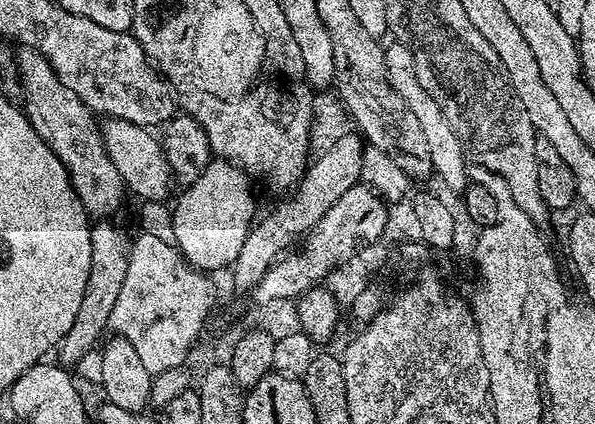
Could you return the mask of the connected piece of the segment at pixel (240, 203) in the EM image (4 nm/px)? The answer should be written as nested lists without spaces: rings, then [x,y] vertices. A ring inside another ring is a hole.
[[[212,159],[209,166],[197,178],[197,182],[186,185],[171,212],[173,241],[184,260],[193,268],[208,274],[219,274],[222,268],[230,269],[241,246],[245,243],[255,214],[255,192],[251,189],[252,177],[228,160]]]

